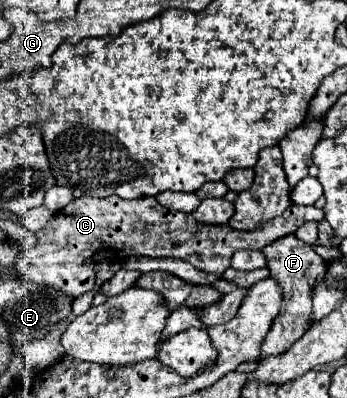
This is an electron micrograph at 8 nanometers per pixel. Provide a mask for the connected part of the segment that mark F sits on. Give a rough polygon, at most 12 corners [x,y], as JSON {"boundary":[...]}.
{"boundary":[[295,234],[261,250],[283,302],[261,358],[309,328],[311,286],[327,264]]}

